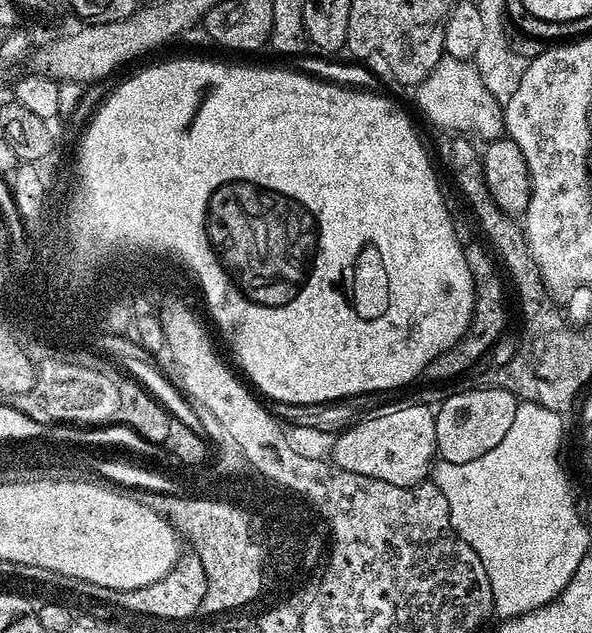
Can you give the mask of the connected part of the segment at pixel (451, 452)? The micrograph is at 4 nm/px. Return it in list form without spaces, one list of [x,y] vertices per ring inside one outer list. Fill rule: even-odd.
[[[471,386],[468,392],[452,391],[434,409],[437,430],[435,451],[438,459],[464,464],[473,462],[473,458],[481,458],[481,454],[489,454],[489,450],[493,450],[493,446],[497,446],[501,438],[509,434],[509,426],[513,426],[519,403],[508,390],[495,387]]]

